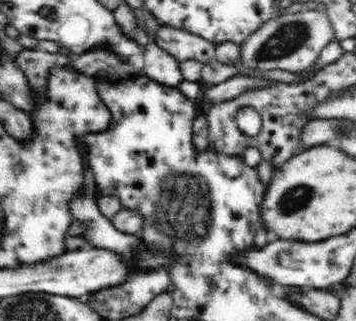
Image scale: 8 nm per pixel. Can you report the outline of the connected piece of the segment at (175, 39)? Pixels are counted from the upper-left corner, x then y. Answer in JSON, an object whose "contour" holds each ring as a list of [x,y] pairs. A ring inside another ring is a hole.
{"contour":[[[168,25],[160,26],[153,41],[179,63],[186,60],[197,60],[205,64],[216,59],[217,45],[184,29],[175,29]]]}

